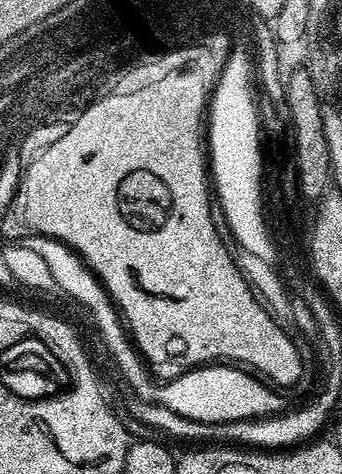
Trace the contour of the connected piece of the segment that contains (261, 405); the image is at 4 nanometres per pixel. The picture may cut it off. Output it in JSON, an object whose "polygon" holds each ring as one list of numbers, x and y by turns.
{"polygon":[[207,364,187,369,170,382,156,382,153,391,142,392,141,399,164,406,182,417,203,424,240,423,242,420,270,418,283,413,287,400,253,373,228,364]]}

